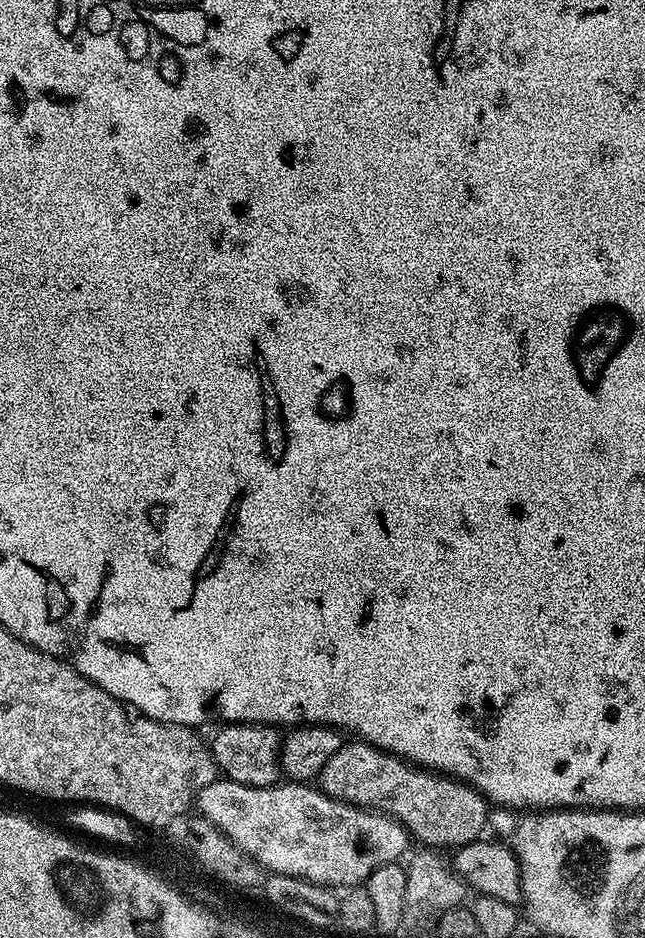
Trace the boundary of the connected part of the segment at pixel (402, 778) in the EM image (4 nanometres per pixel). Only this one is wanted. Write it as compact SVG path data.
M356 738L346 742L338 754L322 766L318 777L320 791L358 808L379 810L398 821L417 845L432 850L459 850L485 835L489 801L475 788L447 774L418 768Z

